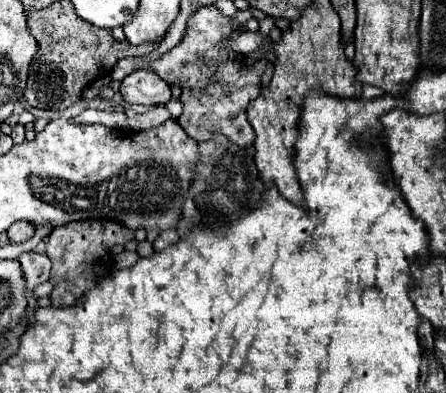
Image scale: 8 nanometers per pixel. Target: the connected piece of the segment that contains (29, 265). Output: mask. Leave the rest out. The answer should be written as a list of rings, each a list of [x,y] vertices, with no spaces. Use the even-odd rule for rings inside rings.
[[[22,253],[18,257],[24,277],[26,277],[26,293],[28,293],[28,301],[32,301],[32,289],[38,287],[40,283],[46,283],[50,277],[50,259],[44,253]]]

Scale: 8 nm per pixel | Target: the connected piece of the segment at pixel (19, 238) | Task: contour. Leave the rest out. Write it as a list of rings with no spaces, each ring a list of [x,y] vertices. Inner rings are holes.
[[[20,221],[20,223],[14,223],[10,229],[8,229],[8,237],[10,237],[10,243],[24,243],[28,241],[32,235],[34,235],[34,227],[32,225],[26,225],[26,221]]]

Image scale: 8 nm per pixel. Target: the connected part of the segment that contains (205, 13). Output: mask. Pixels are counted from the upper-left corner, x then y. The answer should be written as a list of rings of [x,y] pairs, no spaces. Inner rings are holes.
[[[216,5],[200,7],[188,17],[188,27],[182,41],[150,65],[150,69],[168,85],[178,85],[182,89],[180,101],[184,111],[178,117],[178,123],[196,141],[210,141],[212,135],[222,133],[232,143],[250,147],[256,139],[252,125],[246,119],[246,107],[260,95],[260,79],[266,71],[266,59],[246,65],[240,53],[222,47],[222,43],[236,31],[246,29],[244,25],[234,25],[232,17],[222,15]]]

